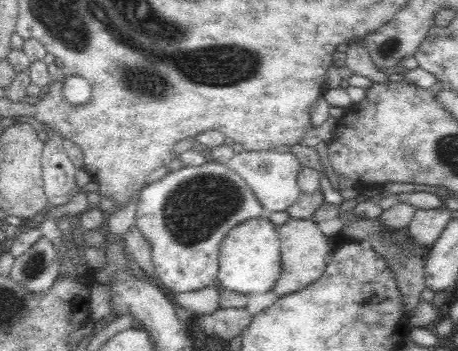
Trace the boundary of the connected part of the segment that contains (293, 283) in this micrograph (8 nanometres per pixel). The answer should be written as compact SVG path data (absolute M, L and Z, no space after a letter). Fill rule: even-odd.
M291 219L285 225L277 227L277 233L281 239L281 257L283 257L281 259L281 263L283 263L281 277L273 287L273 293L277 297L297 293L297 291L305 289L307 285L315 283L317 279L321 279L321 275L325 273L325 267L333 255L333 241L329 237L325 237L317 225L319 223L315 223L313 219L311 221Z

